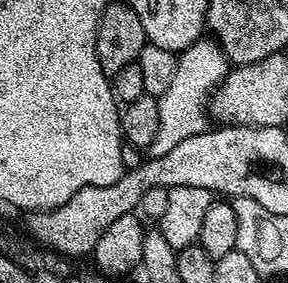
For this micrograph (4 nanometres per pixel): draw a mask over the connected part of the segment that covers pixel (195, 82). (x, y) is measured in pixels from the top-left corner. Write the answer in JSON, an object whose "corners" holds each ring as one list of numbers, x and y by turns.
{"corners":[[202,37,194,45,179,52,176,61,174,81,162,97,160,108,160,126,164,129,180,129,176,127,188,127,189,132,202,131,209,126,210,115,206,110,206,104,210,96,224,76,228,74,230,64,220,49,220,44,211,38]]}

